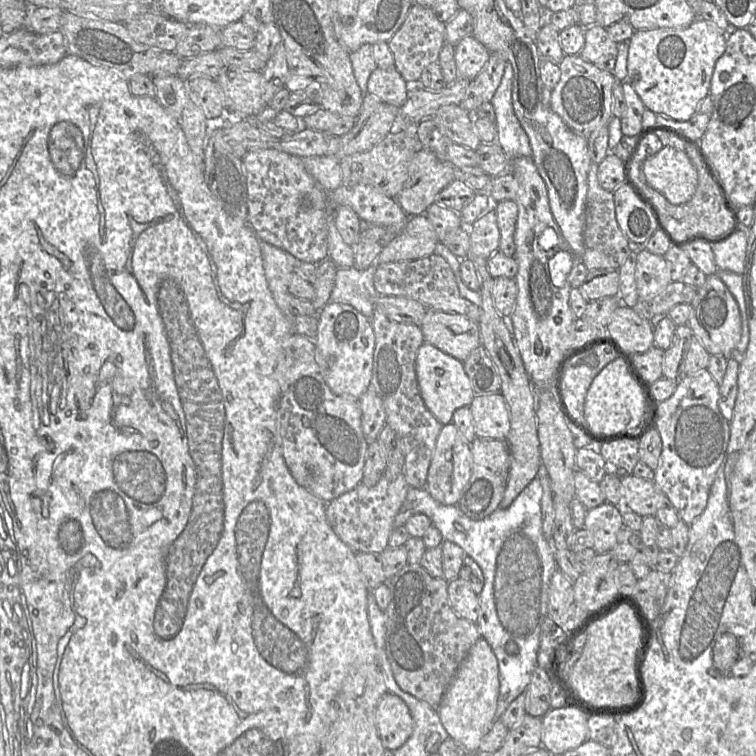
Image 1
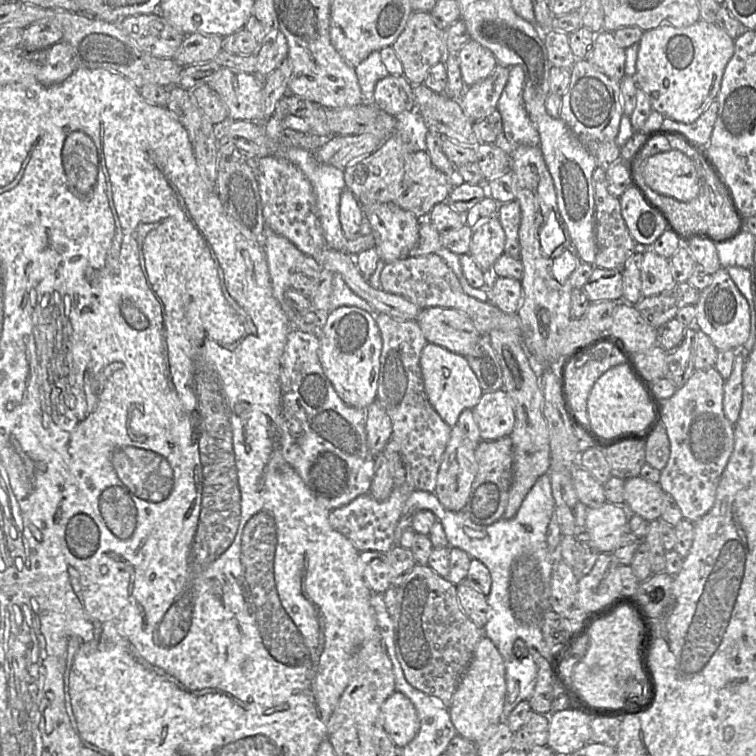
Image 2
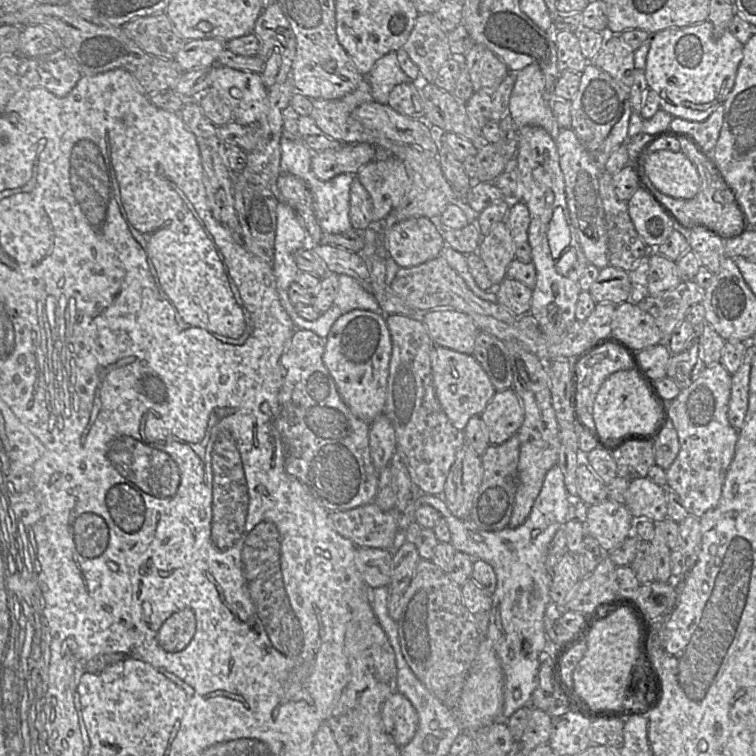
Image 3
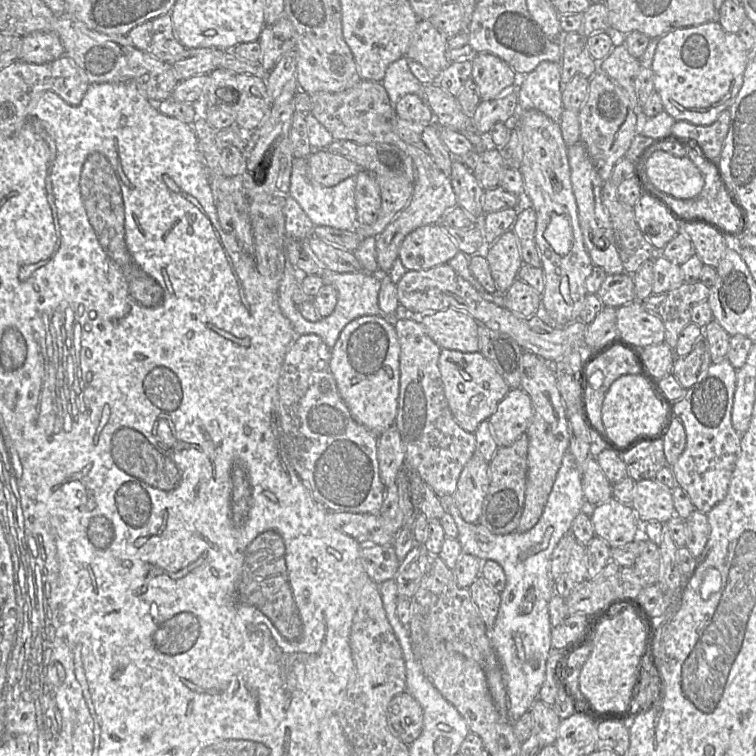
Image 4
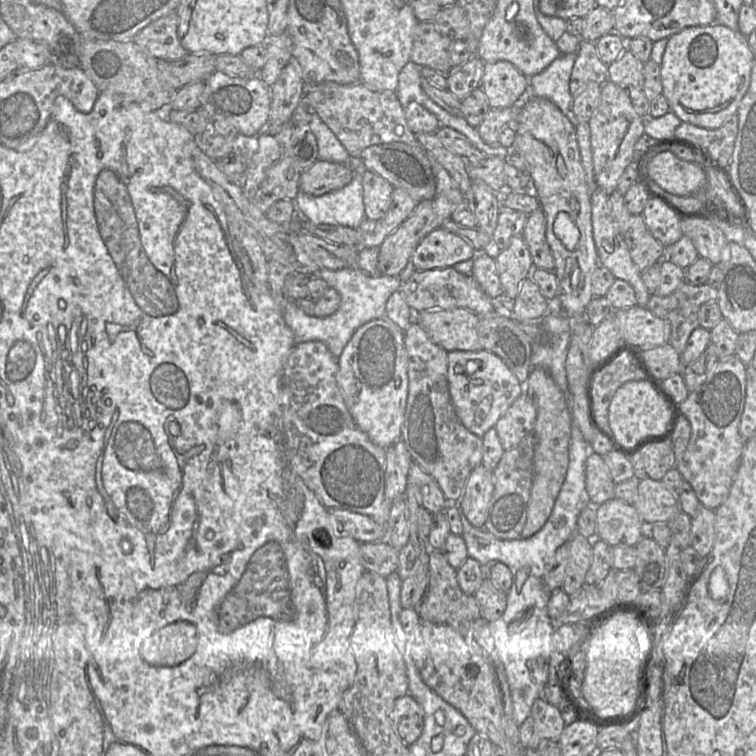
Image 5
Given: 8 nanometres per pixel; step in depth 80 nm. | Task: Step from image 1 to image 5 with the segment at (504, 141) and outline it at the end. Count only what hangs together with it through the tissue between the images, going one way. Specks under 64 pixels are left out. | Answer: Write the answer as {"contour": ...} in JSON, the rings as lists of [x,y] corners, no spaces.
{"contour":[[[576,53],[561,54],[542,72],[529,78],[533,96],[551,100],[576,125],[577,119],[572,113],[572,94],[569,83]]]}

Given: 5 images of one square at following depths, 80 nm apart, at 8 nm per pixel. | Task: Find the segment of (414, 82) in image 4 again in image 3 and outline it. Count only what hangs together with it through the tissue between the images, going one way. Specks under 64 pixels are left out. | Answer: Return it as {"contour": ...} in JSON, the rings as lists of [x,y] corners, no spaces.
{"contour":[[[396,52],[378,59],[365,78],[370,85],[373,102],[380,104],[387,104],[389,94],[396,85],[411,81],[400,68]]]}

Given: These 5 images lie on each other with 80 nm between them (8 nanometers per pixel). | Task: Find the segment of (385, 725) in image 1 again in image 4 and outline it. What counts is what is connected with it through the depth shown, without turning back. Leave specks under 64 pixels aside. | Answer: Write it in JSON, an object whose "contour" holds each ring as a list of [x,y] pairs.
{"contour":[[[403,692],[391,700],[387,709],[387,722],[395,735],[410,745],[421,734],[422,709],[408,692]]]}

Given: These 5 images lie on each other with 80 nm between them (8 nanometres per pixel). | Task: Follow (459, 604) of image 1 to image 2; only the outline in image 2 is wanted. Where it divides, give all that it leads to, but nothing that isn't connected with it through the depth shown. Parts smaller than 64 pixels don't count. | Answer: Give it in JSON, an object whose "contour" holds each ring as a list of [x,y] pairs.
{"contour":[[[467,578],[456,585],[459,604],[479,628],[483,628],[489,618],[487,596],[481,593]]]}

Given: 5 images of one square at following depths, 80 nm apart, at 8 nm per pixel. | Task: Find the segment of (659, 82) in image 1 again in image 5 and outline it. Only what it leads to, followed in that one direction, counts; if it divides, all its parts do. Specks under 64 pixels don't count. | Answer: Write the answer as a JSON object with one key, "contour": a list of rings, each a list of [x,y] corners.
{"contour":[[[714,22],[707,26],[688,27],[670,36],[660,63],[662,95],[667,99],[670,111],[682,122],[706,129],[717,129],[737,110],[746,94],[751,80],[755,54],[751,51],[747,37],[739,31]]]}

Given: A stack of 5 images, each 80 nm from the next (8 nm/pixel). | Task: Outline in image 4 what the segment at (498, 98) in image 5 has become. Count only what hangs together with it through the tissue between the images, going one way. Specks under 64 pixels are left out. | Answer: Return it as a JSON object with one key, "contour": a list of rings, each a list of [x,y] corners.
{"contour":[[[483,52],[471,57],[471,78],[476,83],[482,100],[498,98],[514,85],[516,72],[499,57]]]}

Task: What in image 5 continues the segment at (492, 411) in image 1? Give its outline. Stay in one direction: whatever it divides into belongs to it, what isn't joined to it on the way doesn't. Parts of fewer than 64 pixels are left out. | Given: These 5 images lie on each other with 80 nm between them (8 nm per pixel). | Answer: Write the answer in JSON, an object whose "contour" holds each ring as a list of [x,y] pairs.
{"contour":[[[523,393],[494,426],[504,451],[515,448],[527,434],[533,432],[536,417],[537,410],[533,399]]]}

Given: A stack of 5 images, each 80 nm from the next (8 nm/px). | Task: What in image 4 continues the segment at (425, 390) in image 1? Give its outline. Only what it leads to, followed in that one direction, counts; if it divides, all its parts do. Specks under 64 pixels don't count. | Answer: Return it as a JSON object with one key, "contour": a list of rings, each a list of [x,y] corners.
{"contour":[[[442,349],[438,366],[449,408],[456,422],[467,432],[474,433],[481,422],[488,420],[510,391],[494,365],[480,352]]]}

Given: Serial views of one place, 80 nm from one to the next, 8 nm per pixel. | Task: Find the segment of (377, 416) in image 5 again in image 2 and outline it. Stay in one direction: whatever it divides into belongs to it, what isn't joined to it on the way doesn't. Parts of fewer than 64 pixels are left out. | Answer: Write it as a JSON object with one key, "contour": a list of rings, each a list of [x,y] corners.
{"contour":[[[341,306],[328,314],[319,340],[319,359],[335,391],[346,404],[366,410],[377,400],[382,338],[376,319],[358,307]]]}

